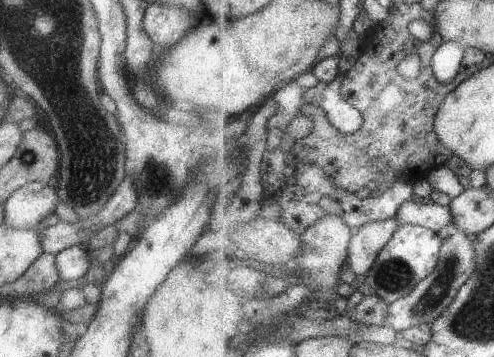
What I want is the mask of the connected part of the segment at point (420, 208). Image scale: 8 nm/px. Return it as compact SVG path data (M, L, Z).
M407 201L402 204L396 217L400 228L407 225L421 225L441 232L449 224L454 224L454 214L450 205L441 206L438 203Z

